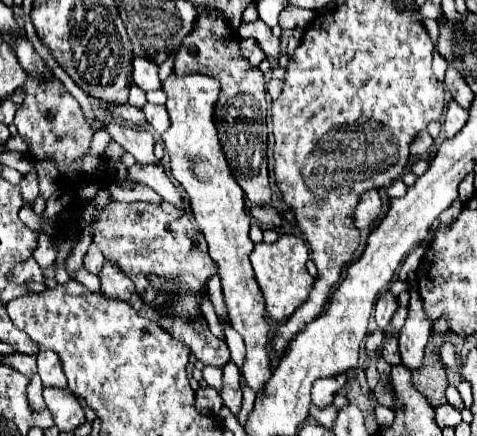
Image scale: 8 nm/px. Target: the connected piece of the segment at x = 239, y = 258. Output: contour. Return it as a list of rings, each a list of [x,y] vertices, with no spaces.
[[[171,74],[161,88],[167,94],[165,106],[171,118],[169,130],[161,136],[171,158],[171,174],[181,182],[187,196],[191,198],[191,212],[209,244],[209,256],[219,268],[229,322],[243,336],[247,348],[241,376],[245,384],[259,396],[265,390],[265,382],[271,378],[271,334],[267,336],[267,332],[271,332],[271,324],[265,312],[263,294],[255,282],[249,262],[253,242],[249,238],[251,222],[245,212],[243,190],[227,166],[213,124],[213,102],[219,96],[219,82],[205,74]]]

